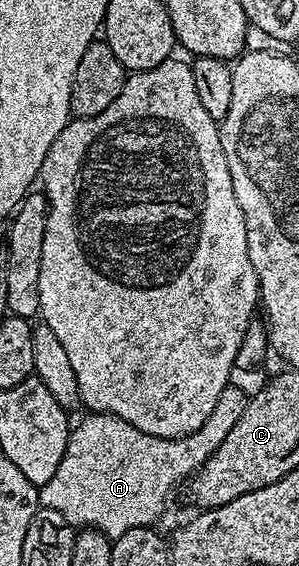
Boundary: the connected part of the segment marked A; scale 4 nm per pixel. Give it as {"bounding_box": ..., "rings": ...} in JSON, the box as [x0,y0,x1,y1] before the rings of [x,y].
{"bounding_box":[39,386,246,538],"rings":[[[230,386],[218,398],[218,406],[214,412],[196,432],[189,436],[179,436],[177,440],[163,440],[157,436],[144,434],[130,422],[109,412],[98,412],[85,415],[80,425],[73,427],[68,433],[66,454],[62,454],[62,462],[58,462],[58,470],[54,470],[54,478],[50,482],[39,485],[40,503],[45,508],[58,510],[66,522],[70,522],[77,529],[95,528],[96,531],[109,538],[126,534],[126,530],[135,528],[150,528],[157,522],[156,519],[164,512],[168,504],[168,495],[175,490],[176,484],[183,485],[188,477],[201,468],[218,446],[222,446],[222,438],[234,430],[234,422],[244,413],[246,392],[236,386]]]}

